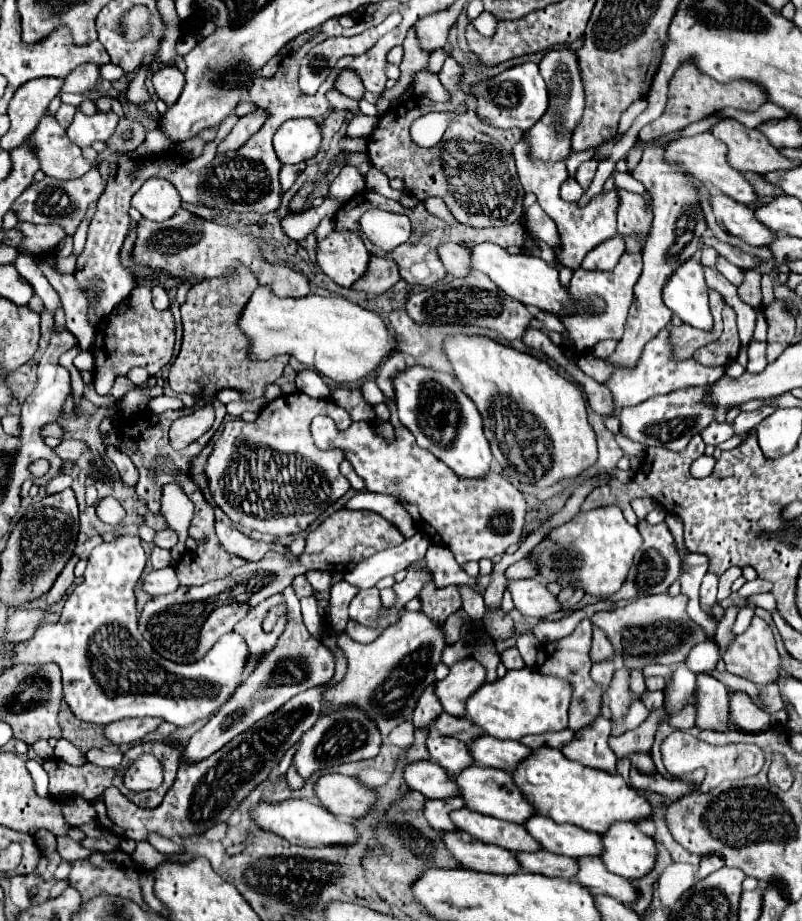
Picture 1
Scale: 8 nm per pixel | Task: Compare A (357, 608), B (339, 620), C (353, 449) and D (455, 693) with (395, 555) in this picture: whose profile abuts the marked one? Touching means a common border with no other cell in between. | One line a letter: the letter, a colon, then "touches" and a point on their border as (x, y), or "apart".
A: touches (367, 588)
B: touches (352, 584)
C: touches (424, 534)
D: apart

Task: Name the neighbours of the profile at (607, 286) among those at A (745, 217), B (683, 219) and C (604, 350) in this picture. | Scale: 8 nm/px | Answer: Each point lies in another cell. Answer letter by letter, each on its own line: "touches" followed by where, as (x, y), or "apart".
A: apart
B: touches (633, 296)
C: touches (603, 340)

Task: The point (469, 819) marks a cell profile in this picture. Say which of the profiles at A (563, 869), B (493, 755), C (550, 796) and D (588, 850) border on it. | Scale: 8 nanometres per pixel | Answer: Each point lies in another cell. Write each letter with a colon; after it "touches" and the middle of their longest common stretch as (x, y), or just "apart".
A: touches (528, 851)
B: apart
C: apart
D: touches (532, 836)

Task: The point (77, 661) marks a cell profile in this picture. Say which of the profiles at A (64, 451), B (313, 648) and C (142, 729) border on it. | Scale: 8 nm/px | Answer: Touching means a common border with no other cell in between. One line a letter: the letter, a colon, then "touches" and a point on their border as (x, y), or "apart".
A: apart
B: touches (219, 708)
C: touches (125, 718)

